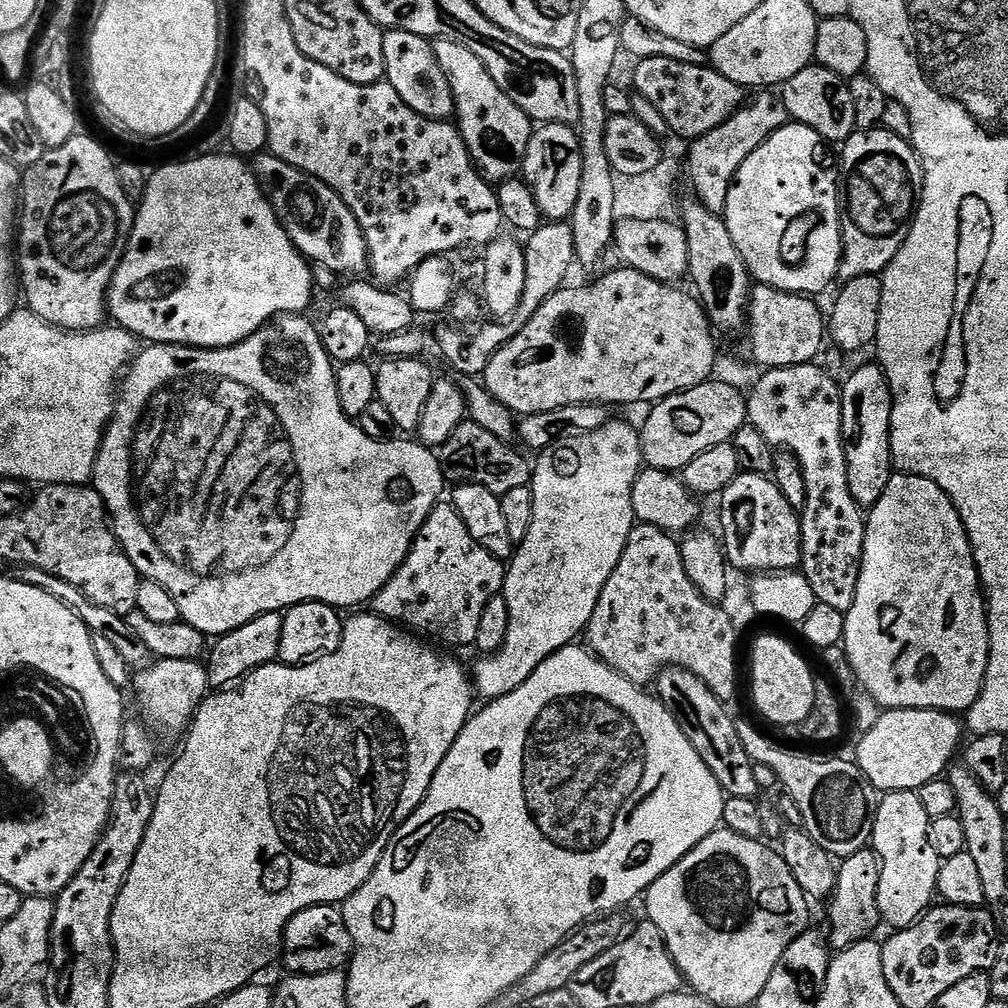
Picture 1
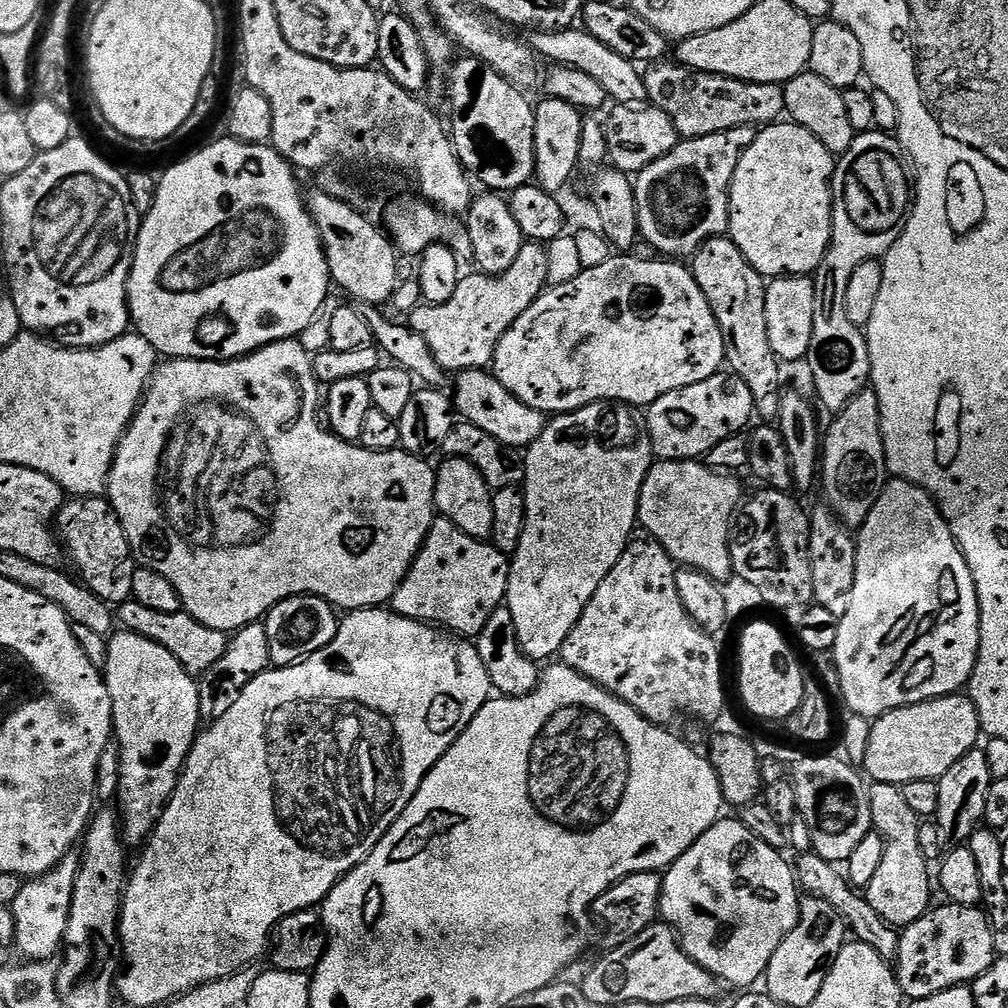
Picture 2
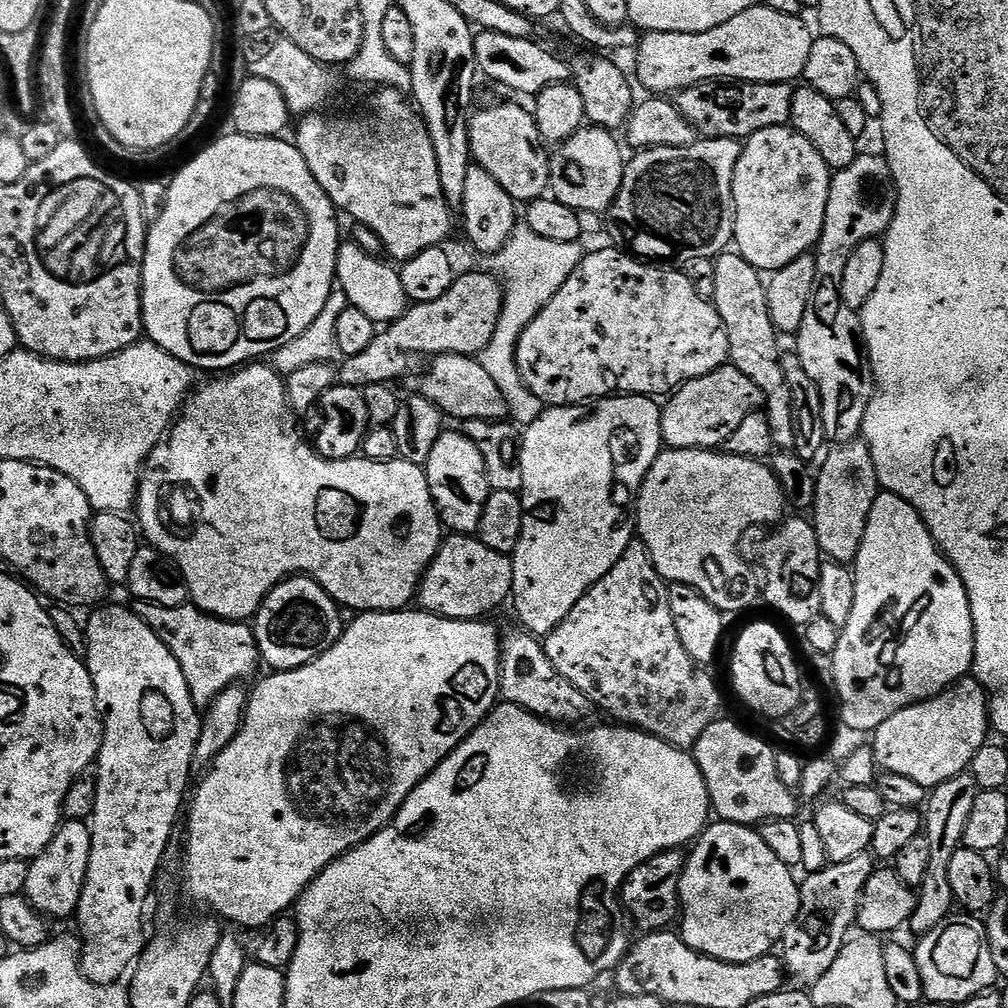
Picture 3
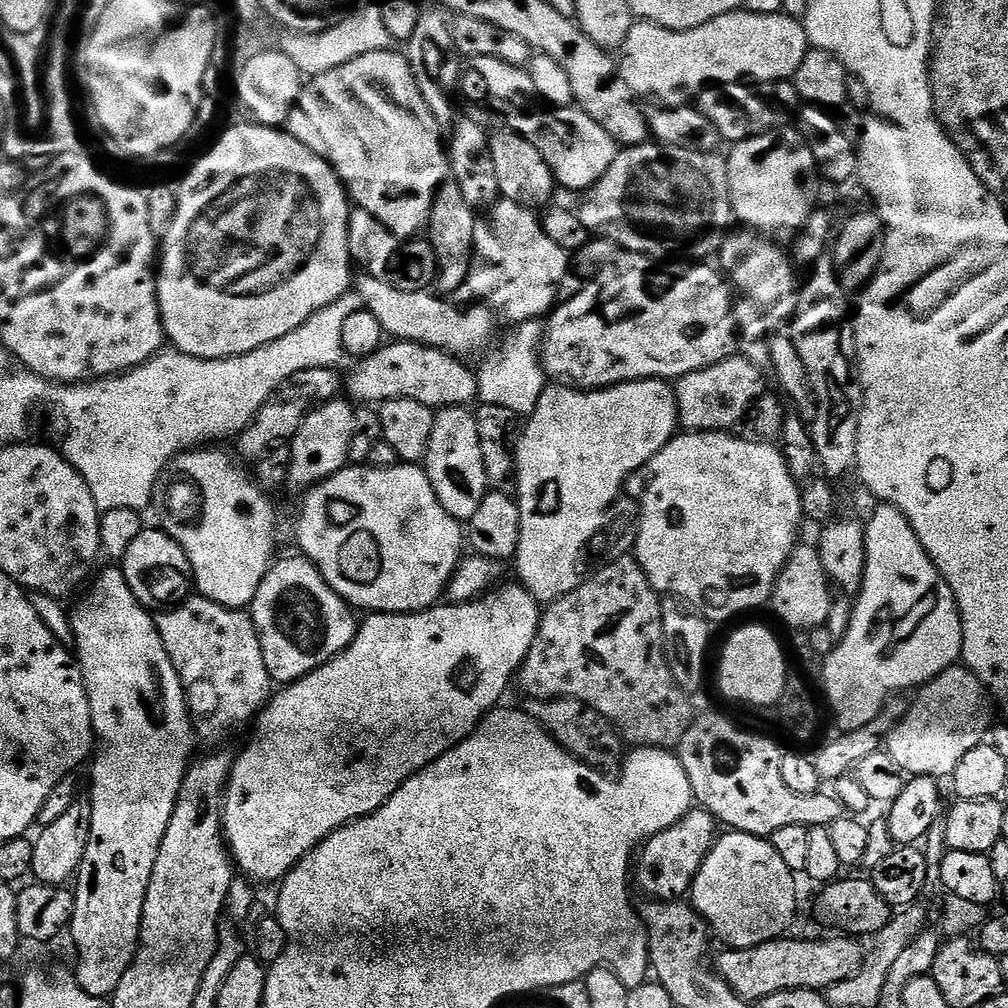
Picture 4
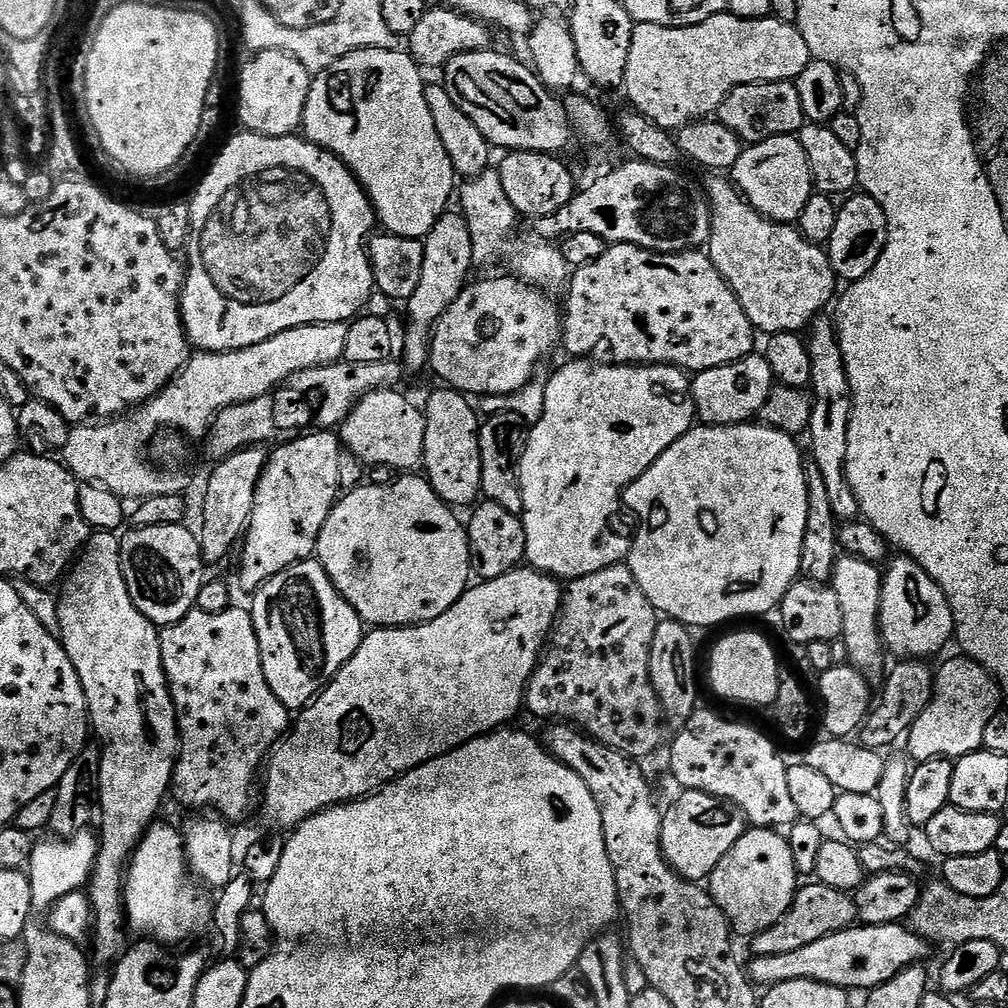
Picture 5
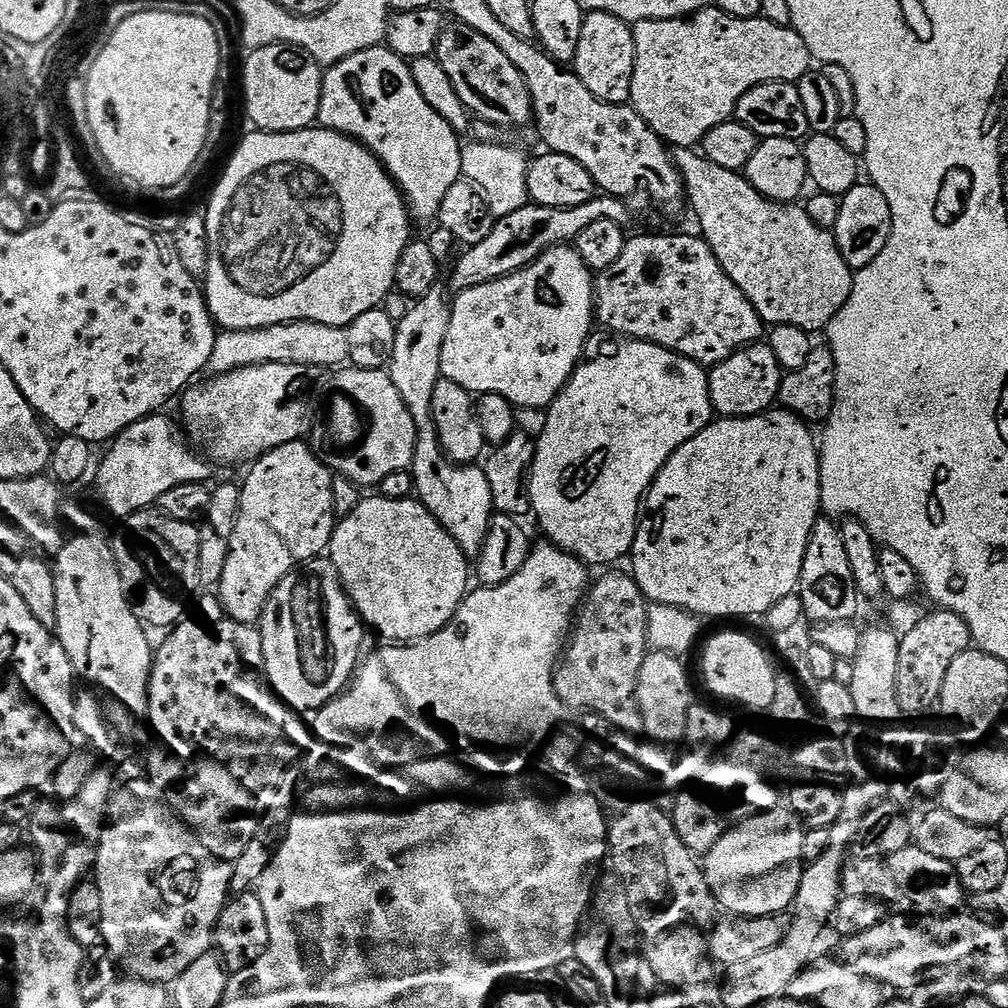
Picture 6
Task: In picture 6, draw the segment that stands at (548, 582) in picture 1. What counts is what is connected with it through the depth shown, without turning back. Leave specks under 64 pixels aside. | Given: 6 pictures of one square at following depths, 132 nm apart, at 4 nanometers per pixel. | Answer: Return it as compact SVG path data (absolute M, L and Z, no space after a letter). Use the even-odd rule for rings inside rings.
M596 330L593 331L592 335L589 336L587 342L584 344L584 352L580 356L580 361L576 364L576 368L572 371L571 378L566 382L566 386L561 392L556 396L556 401L550 405L547 409L548 417L546 418L546 430L542 430L542 434L536 440L536 456L532 459L532 471L528 478L528 493L532 499L532 512L536 520L540 523L540 528L545 532L547 539L551 543L556 544L559 548L564 549L564 551L570 553L572 556L577 556L580 560L583 560L585 565L593 566L592 564L608 564L604 566L612 566L615 560L620 560L631 553L632 547L634 546L634 538L636 537L636 530L640 526L640 518L642 515L642 505L648 495L648 490L651 488L652 484L656 480L656 475L662 470L662 466L667 462L673 454L675 454L678 449L683 446L686 442L690 442L690 438L694 438L698 435L705 426L713 423L714 413L712 410L712 403L710 402L710 386L708 385L708 372L706 371L705 365L697 364L696 361L686 358L685 356L679 356L676 352L671 352L666 350L662 346L657 344L651 344L645 340L634 340L630 336L622 336L619 338L613 338L607 331Z

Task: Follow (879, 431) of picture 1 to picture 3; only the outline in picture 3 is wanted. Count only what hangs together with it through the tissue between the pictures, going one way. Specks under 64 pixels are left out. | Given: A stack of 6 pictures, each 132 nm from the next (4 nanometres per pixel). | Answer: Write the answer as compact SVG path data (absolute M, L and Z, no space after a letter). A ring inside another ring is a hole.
M857 438L851 444L833 447L831 451L823 457L825 460L820 472L818 468L815 473L816 500L810 509L810 519L816 529L821 553L839 564L851 565L866 534L870 506L874 506L882 489L878 470L874 470L874 458L870 458L870 450L863 439Z

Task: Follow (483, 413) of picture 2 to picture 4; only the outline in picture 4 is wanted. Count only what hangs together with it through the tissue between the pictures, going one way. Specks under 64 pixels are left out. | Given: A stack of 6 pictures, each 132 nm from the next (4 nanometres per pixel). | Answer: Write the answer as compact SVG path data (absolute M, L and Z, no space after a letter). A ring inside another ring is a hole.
M388 342L373 356L359 361L352 373L347 373L346 392L360 406L383 406L388 400L413 400L433 410L462 408L477 399L476 372L464 364L467 363L424 344Z

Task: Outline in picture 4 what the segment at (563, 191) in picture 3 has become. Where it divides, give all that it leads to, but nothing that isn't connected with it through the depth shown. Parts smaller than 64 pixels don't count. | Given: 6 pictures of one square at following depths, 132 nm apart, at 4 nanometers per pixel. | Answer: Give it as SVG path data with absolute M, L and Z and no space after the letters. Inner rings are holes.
M473 60L463 69L458 100L467 119L485 126L493 124L493 129L526 138L530 146L542 154L561 189L587 193L600 181L602 174L610 170L620 151L616 140L579 108L554 108L545 104L538 90L534 90L531 71L524 68L512 68L497 60Z

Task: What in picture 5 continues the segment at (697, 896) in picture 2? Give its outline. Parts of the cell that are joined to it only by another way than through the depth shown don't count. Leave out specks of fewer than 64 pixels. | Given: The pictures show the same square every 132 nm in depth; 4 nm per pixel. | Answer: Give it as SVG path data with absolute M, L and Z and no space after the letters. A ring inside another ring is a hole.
M752 826L745 831L742 838L738 838L738 842L734 842L726 858L722 858L722 862L718 862L718 866L712 871L710 891L716 899L717 906L726 914L733 933L740 935L741 932L745 938L751 938L783 920L798 891L796 880L798 881L798 873L794 866L794 854L790 854L787 839L779 831L771 828Z

